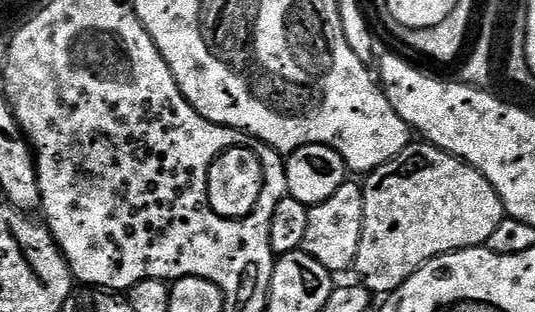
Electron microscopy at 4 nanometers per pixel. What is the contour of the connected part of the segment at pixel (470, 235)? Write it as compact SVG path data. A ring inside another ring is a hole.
M413 142L409 144L406 150L402 150L402 154L398 154L393 160L386 162L382 166L378 166L373 172L367 173L365 180L368 181L363 181L362 184L364 190L362 242L358 242L358 258L356 259L354 272L355 275L360 275L357 277L373 294L380 294L380 292L384 292L383 294L395 293L396 289L402 287L421 266L442 254L487 245L490 234L494 234L494 230L498 230L498 226L506 218L504 204L498 198L494 186L490 186L488 179L477 168L472 168L465 160L460 160L457 156L451 156L449 152L443 152L441 148L436 148L427 142Z

